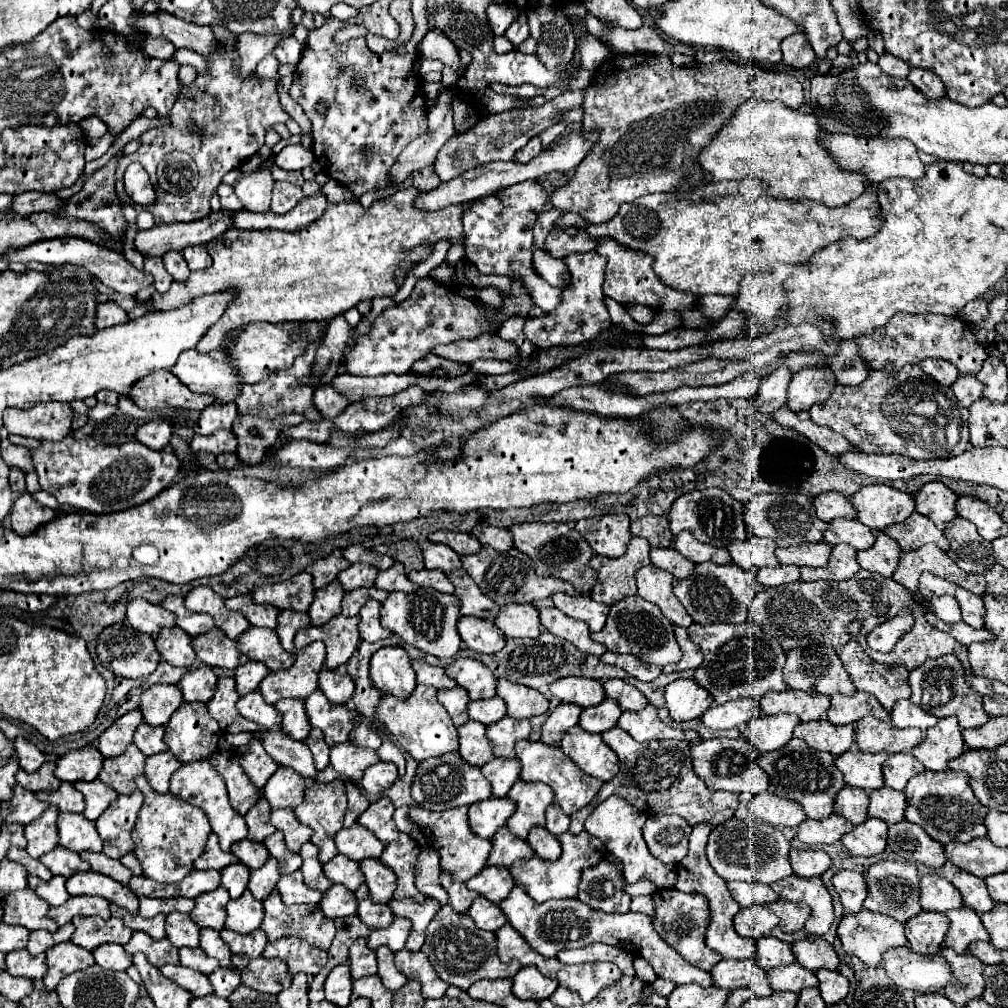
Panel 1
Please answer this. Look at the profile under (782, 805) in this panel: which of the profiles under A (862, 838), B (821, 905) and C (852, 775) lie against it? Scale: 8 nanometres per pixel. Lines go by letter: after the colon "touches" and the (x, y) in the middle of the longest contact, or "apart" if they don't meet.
A: apart
B: apart
C: apart

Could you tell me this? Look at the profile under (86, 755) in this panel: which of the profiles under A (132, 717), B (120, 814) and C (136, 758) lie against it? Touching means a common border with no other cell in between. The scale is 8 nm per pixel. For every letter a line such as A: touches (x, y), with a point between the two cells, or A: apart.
A: touches (98, 750)
B: apart
C: touches (101, 768)

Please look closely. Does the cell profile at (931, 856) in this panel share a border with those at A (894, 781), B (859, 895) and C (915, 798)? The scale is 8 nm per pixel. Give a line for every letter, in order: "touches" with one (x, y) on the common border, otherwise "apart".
A: apart
B: apart
C: touches (925, 831)

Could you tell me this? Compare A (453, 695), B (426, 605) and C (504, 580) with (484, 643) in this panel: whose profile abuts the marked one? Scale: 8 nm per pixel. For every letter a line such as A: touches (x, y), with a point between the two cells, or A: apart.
A: apart
B: touches (457, 630)
C: apart

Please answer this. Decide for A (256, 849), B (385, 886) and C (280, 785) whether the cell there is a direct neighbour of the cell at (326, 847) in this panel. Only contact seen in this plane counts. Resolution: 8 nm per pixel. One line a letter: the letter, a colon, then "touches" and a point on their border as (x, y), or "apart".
A: apart
B: apart
C: touches (303, 795)

